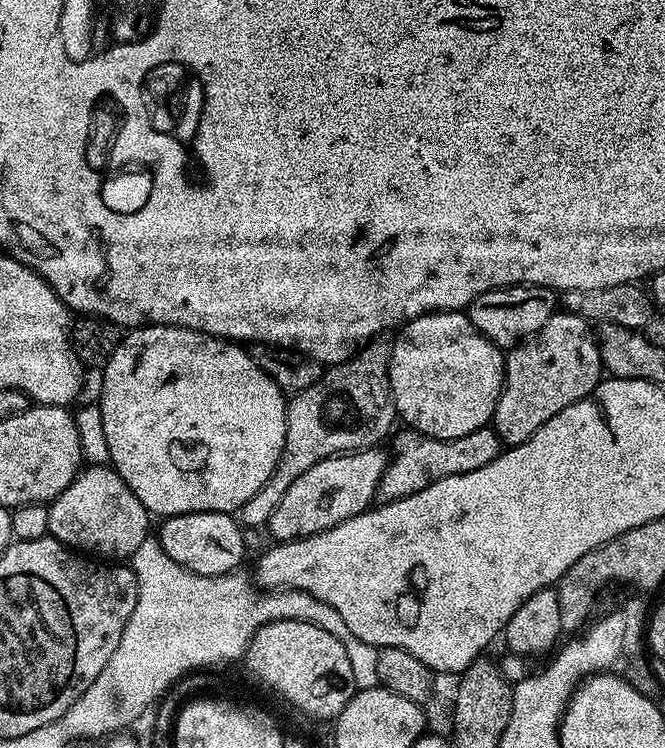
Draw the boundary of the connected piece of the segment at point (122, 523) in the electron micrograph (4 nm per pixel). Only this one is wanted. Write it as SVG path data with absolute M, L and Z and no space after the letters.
M110 466L104 468L85 467L48 504L50 526L48 535L69 548L92 558L103 558L108 562L124 562L135 554L138 546L149 539L148 520L150 513L134 498L134 490L122 482L122 478Z

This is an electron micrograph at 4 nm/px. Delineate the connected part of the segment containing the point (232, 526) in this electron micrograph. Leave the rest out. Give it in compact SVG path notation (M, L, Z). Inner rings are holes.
M191 512L167 517L161 524L164 525L160 528L158 539L162 550L166 550L166 554L170 554L170 558L186 570L203 576L224 576L241 567L245 529L235 515L227 512Z

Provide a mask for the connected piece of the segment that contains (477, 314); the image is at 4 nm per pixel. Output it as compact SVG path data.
M517 284L515 286L505 286L503 288L491 288L486 294L478 294L466 309L466 315L470 318L470 322L477 330L486 337L491 343L501 350L511 350L517 344L528 339L538 330L542 330L542 326L546 326L546 322L554 315L558 308L558 296L551 288L542 288L539 284Z

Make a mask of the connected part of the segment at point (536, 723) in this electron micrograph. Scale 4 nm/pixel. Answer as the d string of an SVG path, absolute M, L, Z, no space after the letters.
M610 613L598 624L593 623L583 634L569 639L572 640L569 644L564 646L562 644L551 657L553 660L541 672L533 671L526 678L512 685L512 705L510 706L512 728L518 728L518 730L548 728L548 724L554 724L554 720L560 720L564 716L568 700L581 680L593 674L600 674L600 664L608 664L611 669L615 669L617 665L613 662L612 656L620 652L620 640L625 641L626 624L629 619L629 613Z

